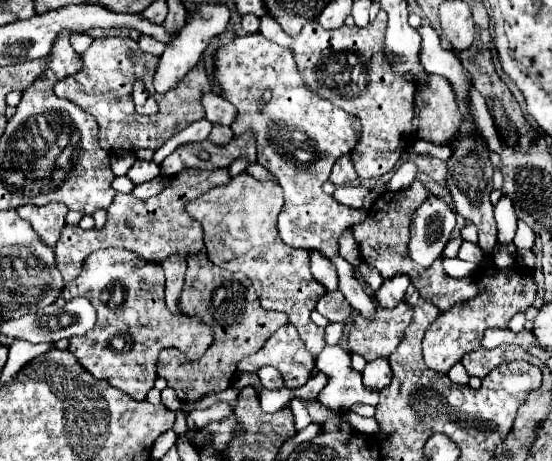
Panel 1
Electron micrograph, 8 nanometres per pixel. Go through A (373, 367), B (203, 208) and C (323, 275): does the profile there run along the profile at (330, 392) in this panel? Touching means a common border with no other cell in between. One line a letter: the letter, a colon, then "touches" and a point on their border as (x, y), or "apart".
A: touches (367, 385)
B: touches (321, 351)
C: apart

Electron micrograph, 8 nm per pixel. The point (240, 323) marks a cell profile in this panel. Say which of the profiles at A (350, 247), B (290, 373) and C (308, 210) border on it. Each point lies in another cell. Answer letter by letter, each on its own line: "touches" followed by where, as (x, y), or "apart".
A: apart
B: touches (261, 347)
C: apart

